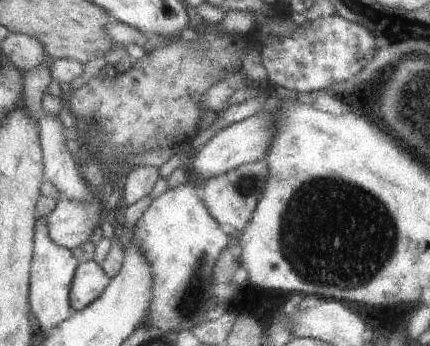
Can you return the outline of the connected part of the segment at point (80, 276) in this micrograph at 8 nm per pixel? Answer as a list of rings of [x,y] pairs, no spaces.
[[[94,260],[79,263],[70,288],[70,305],[74,312],[86,309],[95,302],[110,285],[110,280]]]

